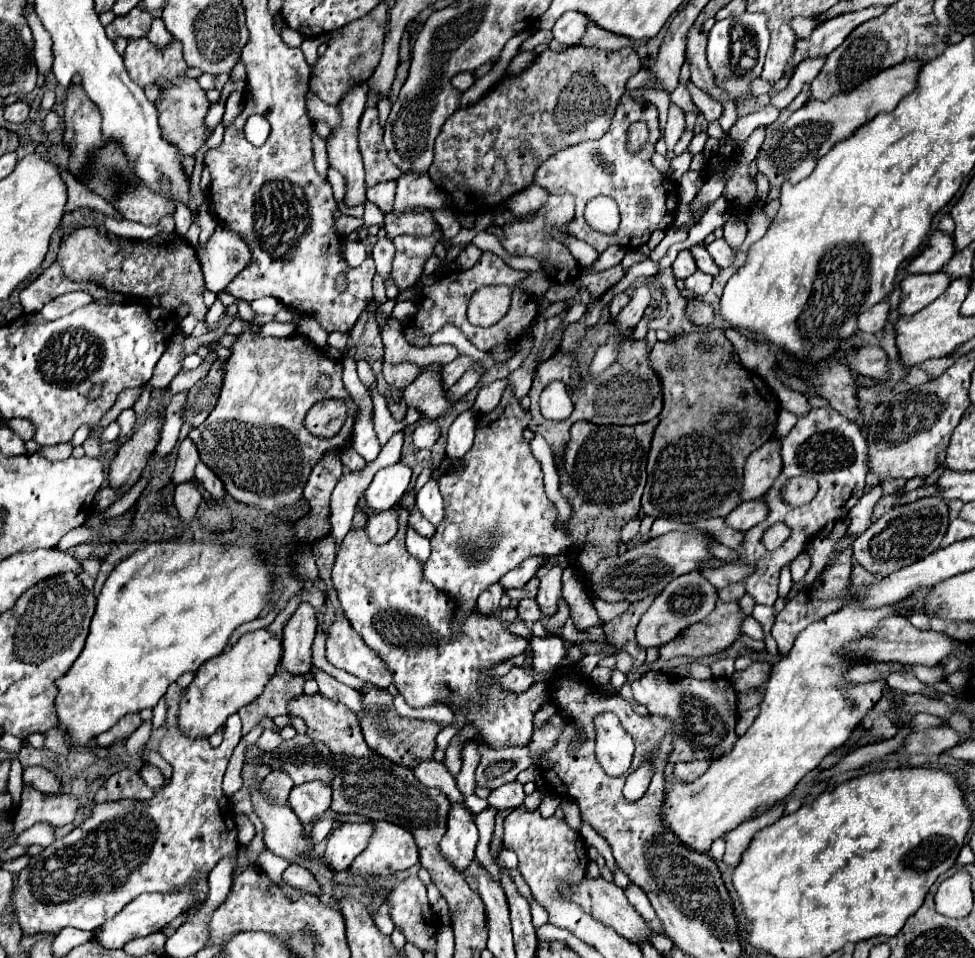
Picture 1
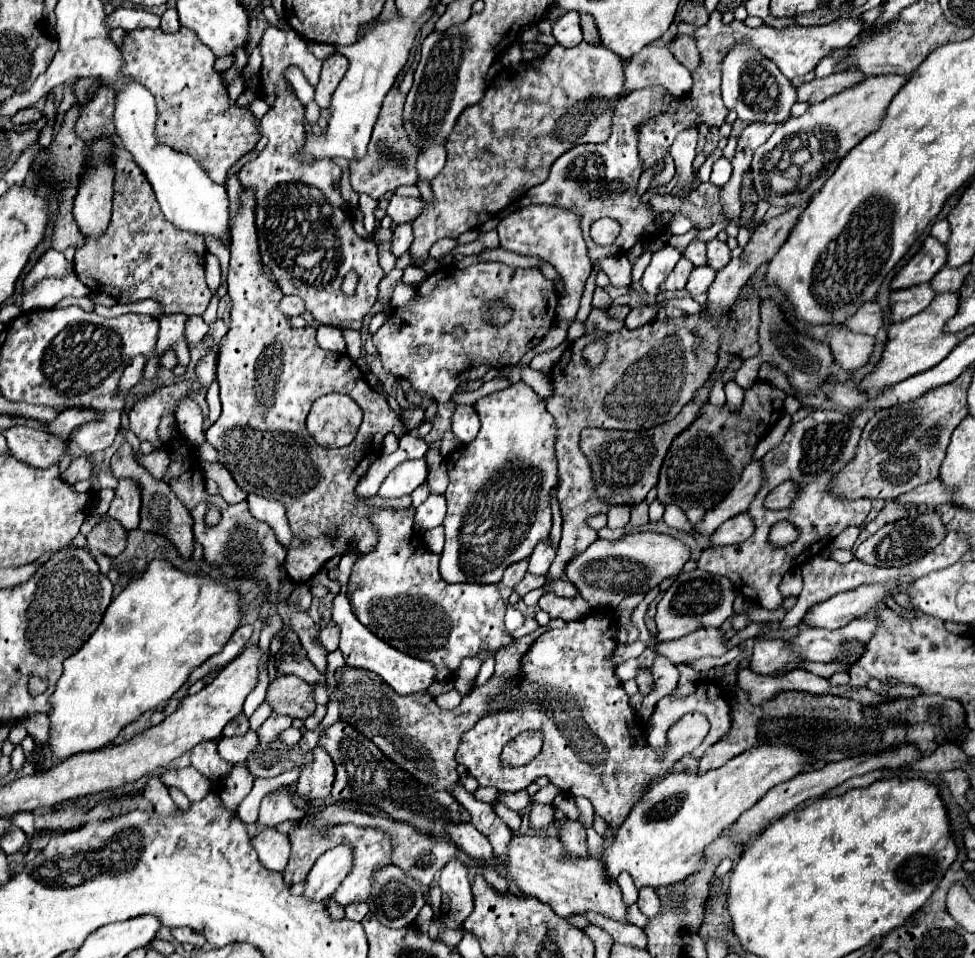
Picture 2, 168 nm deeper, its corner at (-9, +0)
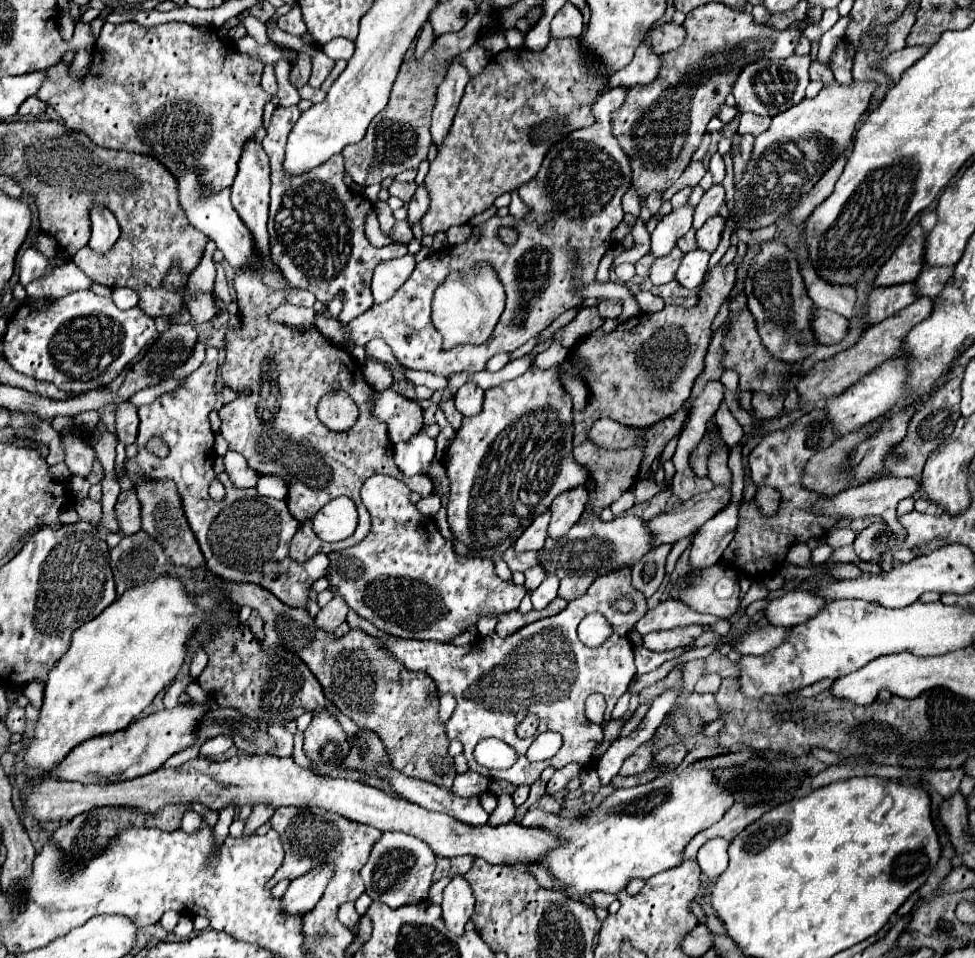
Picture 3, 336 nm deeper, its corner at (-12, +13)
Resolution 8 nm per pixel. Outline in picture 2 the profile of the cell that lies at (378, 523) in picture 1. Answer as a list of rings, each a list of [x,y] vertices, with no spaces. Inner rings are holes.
[[[243,188],[241,204],[231,224],[231,264],[227,272],[227,284],[231,296],[231,328],[221,338],[217,352],[217,382],[221,388],[223,412],[219,420],[205,432],[205,438],[209,444],[215,446],[219,462],[233,474],[241,490],[245,490],[247,494],[259,494],[285,504],[293,534],[285,568],[287,576],[295,584],[303,584],[309,582],[331,558],[343,556],[347,552],[367,554],[377,546],[377,532],[371,528],[369,512],[377,508],[411,506],[409,496],[388,500],[381,496],[361,498],[355,492],[357,482],[369,470],[371,462],[375,462],[381,456],[385,434],[393,432],[397,434],[397,438],[401,438],[405,434],[405,428],[399,422],[399,416],[389,408],[387,400],[369,386],[365,374],[351,362],[347,354],[327,352],[319,348],[319,344],[315,342],[315,328],[293,328],[289,324],[289,318],[279,310],[283,292],[259,256],[253,188]],[[331,392],[351,396],[363,410],[363,422],[359,426],[355,440],[343,448],[319,446],[305,428],[305,418],[309,414],[311,404],[317,398]],[[329,530],[337,532],[335,542],[329,542],[325,538],[325,532]]]

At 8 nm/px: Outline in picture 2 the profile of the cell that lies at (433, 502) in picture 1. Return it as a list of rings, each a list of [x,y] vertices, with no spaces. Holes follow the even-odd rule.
[[[429,494],[429,498],[415,510],[415,526],[421,530],[431,530],[441,526],[445,518],[445,498],[439,494]]]

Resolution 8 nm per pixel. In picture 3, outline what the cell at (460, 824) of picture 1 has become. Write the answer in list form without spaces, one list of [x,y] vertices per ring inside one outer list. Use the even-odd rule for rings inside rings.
[[[454,875],[444,889],[442,901],[442,915],[444,921],[448,923],[448,929],[456,935],[462,935],[464,925],[470,919],[472,911],[474,911],[474,895],[470,883],[464,879],[464,875]]]

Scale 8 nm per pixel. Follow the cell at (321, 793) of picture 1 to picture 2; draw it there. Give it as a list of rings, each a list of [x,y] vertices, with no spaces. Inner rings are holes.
[[[317,746],[313,750],[313,760],[305,764],[305,768],[301,770],[297,794],[311,800],[323,800],[329,796],[333,780],[335,780],[335,764],[331,756],[325,752],[325,748]]]

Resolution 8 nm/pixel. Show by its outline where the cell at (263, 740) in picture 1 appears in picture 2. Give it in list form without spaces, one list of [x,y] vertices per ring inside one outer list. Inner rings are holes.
[[[249,730],[245,736],[235,736],[235,738],[221,738],[219,740],[219,756],[225,758],[231,764],[245,762],[245,756],[253,752],[253,748],[259,744],[259,738],[253,730]]]

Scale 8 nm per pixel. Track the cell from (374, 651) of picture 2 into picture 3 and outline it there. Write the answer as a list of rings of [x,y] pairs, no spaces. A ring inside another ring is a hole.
[[[616,571],[616,575],[604,575],[604,579],[596,579],[590,589],[580,599],[570,601],[562,613],[530,623],[508,639],[500,639],[498,635],[494,635],[492,639],[480,637],[476,643],[464,647],[456,647],[450,643],[446,645],[440,641],[400,639],[394,635],[382,635],[374,639],[378,641],[380,649],[384,649],[408,671],[428,673],[436,683],[439,696],[446,691],[454,693],[458,705],[446,723],[446,733],[450,739],[456,739],[464,745],[464,757],[470,769],[490,779],[506,779],[518,787],[532,785],[548,765],[554,765],[556,769],[568,763],[578,763],[582,767],[594,765],[594,751],[604,741],[604,725],[596,725],[586,719],[584,703],[588,695],[602,693],[606,697],[604,723],[612,719],[610,715],[616,701],[628,691],[628,685],[636,675],[632,643],[630,639],[626,639],[626,635],[628,629],[632,629],[646,611],[646,599],[630,585],[630,573]],[[622,597],[632,599],[634,609],[630,613],[622,613],[612,605],[612,601]],[[588,613],[602,613],[612,625],[612,635],[594,649],[586,647],[576,633],[578,623]],[[528,713],[534,713],[540,719],[536,731],[538,735],[542,731],[556,731],[564,737],[560,751],[552,759],[538,763],[526,759],[526,751],[534,737],[518,739],[516,725]],[[488,737],[498,737],[516,749],[518,761],[514,763],[514,767],[496,771],[486,769],[474,761],[472,751],[476,743]]]

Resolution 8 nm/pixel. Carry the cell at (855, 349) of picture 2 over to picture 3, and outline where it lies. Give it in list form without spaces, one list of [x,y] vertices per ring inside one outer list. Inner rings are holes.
[[[818,309],[816,311],[816,323],[812,323],[812,327],[816,327],[818,343],[836,345],[846,337],[850,321],[846,317],[842,317],[842,315],[836,315],[834,311]]]

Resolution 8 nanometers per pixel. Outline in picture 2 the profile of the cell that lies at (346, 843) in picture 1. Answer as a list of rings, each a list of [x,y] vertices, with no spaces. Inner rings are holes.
[[[341,844],[325,852],[311,868],[305,880],[303,896],[311,902],[325,902],[343,882],[343,878],[349,874],[351,866],[353,866],[353,856],[349,846]]]

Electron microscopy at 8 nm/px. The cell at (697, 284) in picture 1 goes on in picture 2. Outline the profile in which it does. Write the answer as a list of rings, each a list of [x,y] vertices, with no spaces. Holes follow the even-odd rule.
[[[707,266],[693,268],[693,272],[691,272],[689,280],[687,280],[685,290],[687,290],[691,296],[703,294],[703,292],[707,292],[707,288],[711,286],[713,278],[715,278],[715,270],[713,270],[713,268],[707,268]]]

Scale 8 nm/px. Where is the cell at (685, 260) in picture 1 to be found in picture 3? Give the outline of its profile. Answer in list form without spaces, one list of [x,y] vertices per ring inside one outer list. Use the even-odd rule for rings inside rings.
[[[674,247],[670,255],[666,255],[662,259],[656,259],[654,265],[652,265],[652,269],[650,269],[652,283],[654,285],[670,283],[676,277],[676,271],[678,271],[678,267],[682,263],[682,257],[684,257],[684,253],[678,247]]]

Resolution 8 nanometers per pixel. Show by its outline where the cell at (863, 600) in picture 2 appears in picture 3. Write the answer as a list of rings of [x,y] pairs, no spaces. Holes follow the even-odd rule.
[[[788,591],[784,597],[770,601],[764,613],[772,625],[792,627],[816,617],[820,611],[824,611],[824,607],[826,599],[820,595],[814,595],[810,591]]]

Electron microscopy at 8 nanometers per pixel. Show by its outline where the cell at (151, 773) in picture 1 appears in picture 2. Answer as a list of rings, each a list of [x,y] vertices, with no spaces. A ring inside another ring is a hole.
[[[193,766],[183,768],[183,770],[165,770],[161,774],[161,782],[165,786],[175,786],[179,788],[191,802],[201,800],[201,796],[209,794],[213,790],[213,782],[201,772],[197,772]]]

